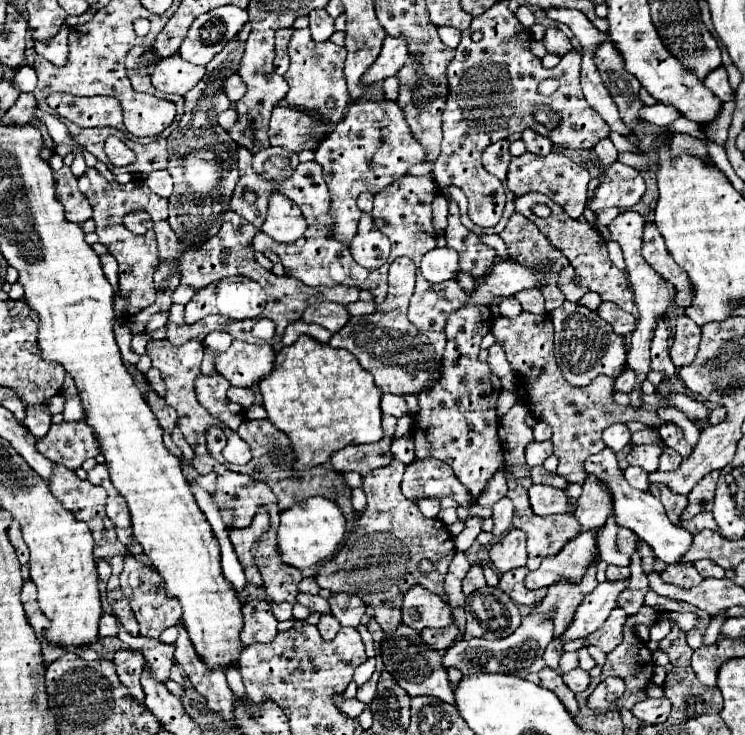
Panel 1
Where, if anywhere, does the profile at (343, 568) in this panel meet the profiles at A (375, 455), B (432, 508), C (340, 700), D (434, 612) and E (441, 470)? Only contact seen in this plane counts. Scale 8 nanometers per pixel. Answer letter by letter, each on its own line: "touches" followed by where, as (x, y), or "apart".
A: touches (378, 467)
B: touches (423, 514)
C: apart
D: touches (423, 587)
E: touches (400, 488)

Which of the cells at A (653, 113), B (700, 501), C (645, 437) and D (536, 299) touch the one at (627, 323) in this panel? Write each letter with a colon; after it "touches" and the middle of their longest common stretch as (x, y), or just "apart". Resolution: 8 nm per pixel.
A: apart
B: apart
C: apart
D: apart

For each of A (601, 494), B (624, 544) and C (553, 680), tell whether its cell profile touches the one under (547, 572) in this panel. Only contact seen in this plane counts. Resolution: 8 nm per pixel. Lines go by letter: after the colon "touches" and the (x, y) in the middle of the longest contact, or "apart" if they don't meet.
A: touches (589, 529)
B: apart
C: apart

